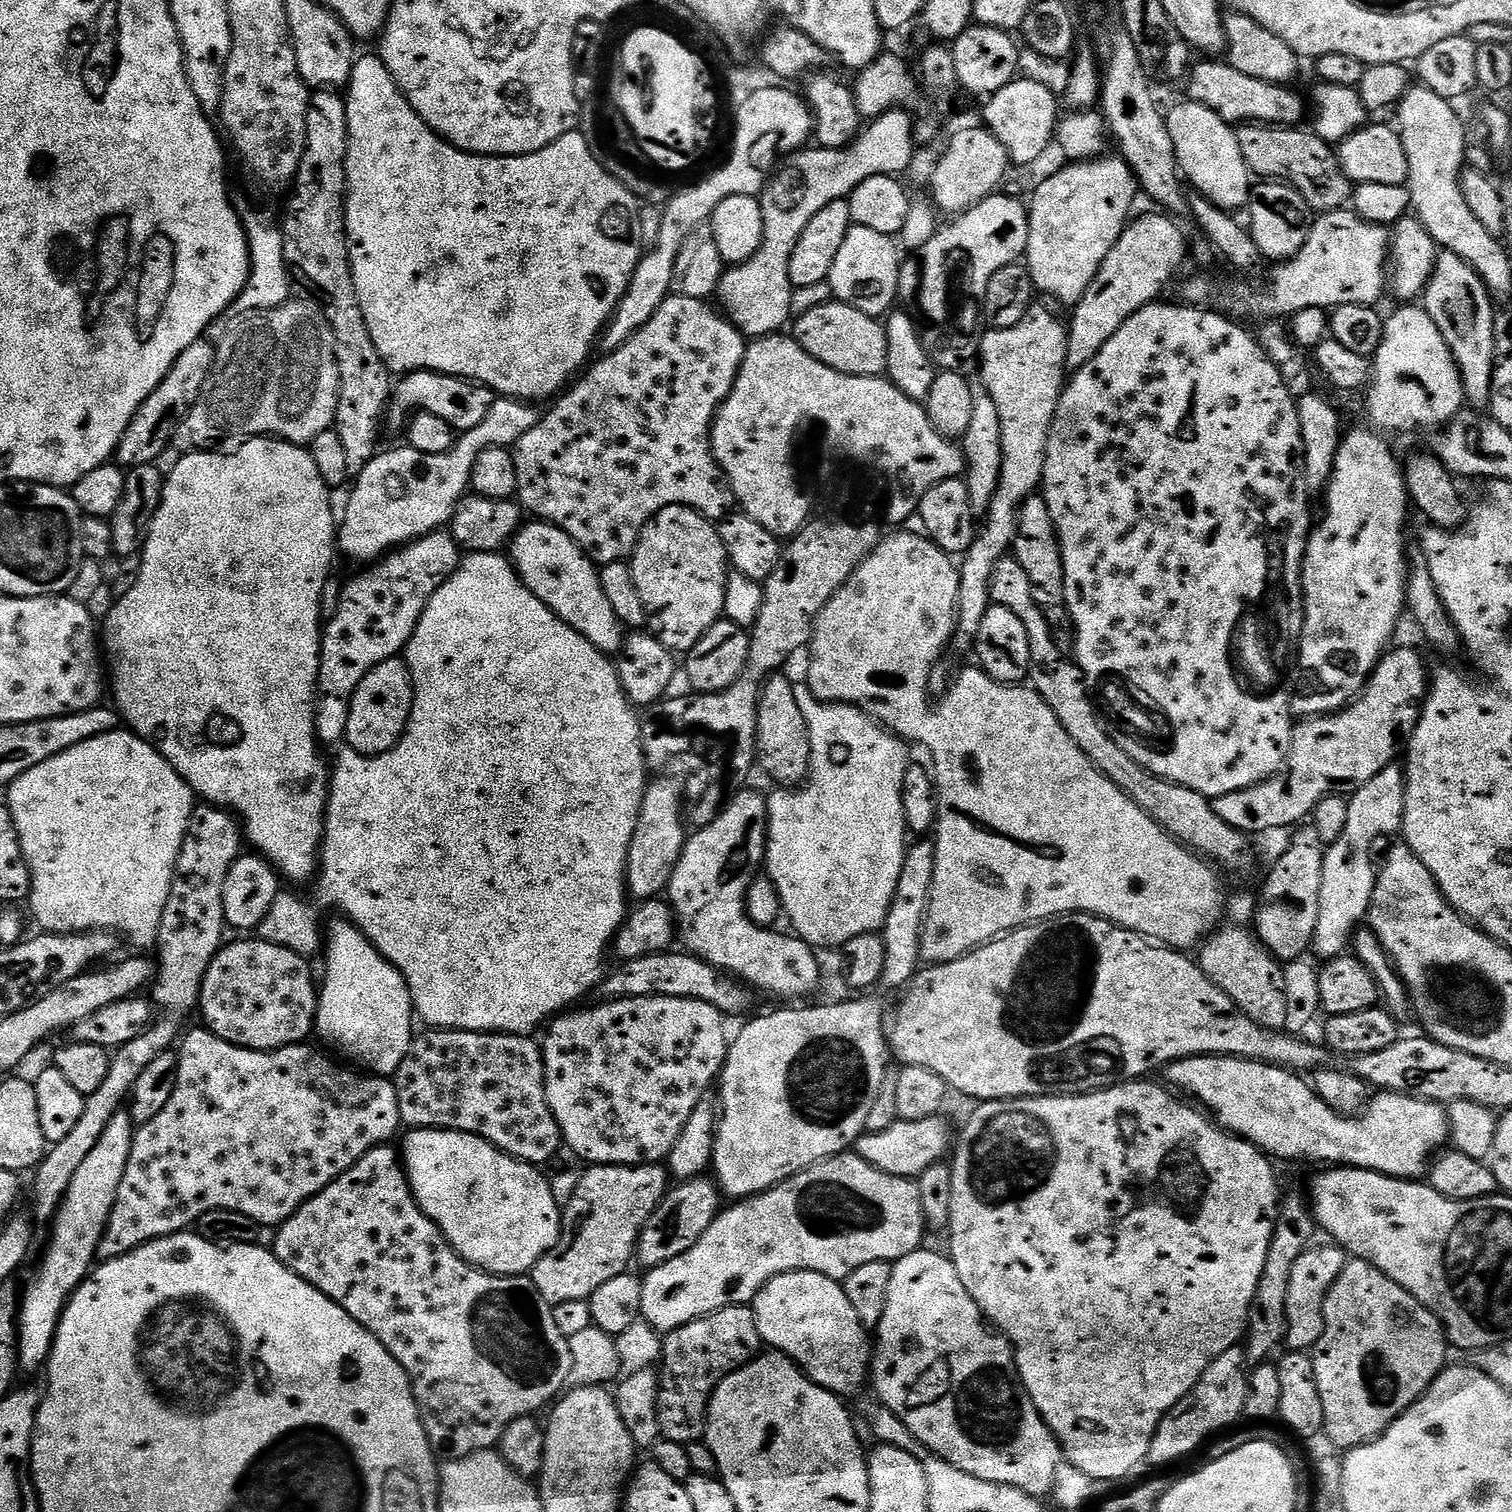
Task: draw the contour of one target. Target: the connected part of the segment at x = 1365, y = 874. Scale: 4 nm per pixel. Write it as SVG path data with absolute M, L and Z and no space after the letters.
M1393 762L1370 782L1347 797L1346 827L1338 842L1327 845L1322 862L1322 892L1318 894L1318 924L1312 948L1321 961L1345 955L1354 933L1368 915L1370 898L1376 885L1377 861L1372 861L1372 843L1401 831L1404 822L1404 768Z

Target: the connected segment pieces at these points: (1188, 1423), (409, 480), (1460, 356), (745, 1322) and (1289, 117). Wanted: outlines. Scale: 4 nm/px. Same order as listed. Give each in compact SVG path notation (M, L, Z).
M1237 1346L1218 1354L1214 1362L1202 1374L1202 1378L1162 1418L1154 1438L1150 1442L1147 1463L1172 1464L1188 1456L1211 1432L1228 1428L1236 1419L1244 1416L1244 1396L1248 1393L1249 1373L1244 1372L1246 1352Z
M497 395L494 406L490 406L486 418L474 426L474 430L459 433L456 445L442 454L422 454L410 446L392 448L389 452L377 451L376 457L360 471L351 485L352 493L348 496L348 505L342 512L342 523L338 528L338 548L352 560L357 560L360 566L368 566L385 557L389 552L412 541L429 536L431 532L441 531L451 525L452 515L460 505L472 483L474 462L482 450L491 448L515 449L519 440L529 430L538 426L542 415L541 409L535 403L517 400L514 396Z
M1441 251L1436 258L1436 265L1428 279L1428 285L1424 288L1422 306L1434 318L1434 326L1442 330L1442 338L1446 338L1446 346L1450 346L1450 354L1460 371L1462 386L1464 387L1464 399L1473 409L1480 410L1491 401L1492 398L1492 366L1496 362L1496 343L1494 342L1494 322L1497 309L1492 308L1494 303L1488 287L1478 278L1478 274L1458 254Z
M742 1304L711 1312L667 1333L662 1340L662 1355L658 1361L660 1393L656 1417L661 1437L685 1446L703 1441L708 1423L708 1403L712 1401L714 1390L733 1368L741 1368L761 1352L758 1322L754 1322L751 1307Z
M1204 58L1201 64L1193 63L1189 67L1186 77L1188 84L1187 99L1193 104L1206 106L1206 110L1214 110L1218 118L1222 118L1228 124L1239 126L1241 124L1262 124L1265 126L1300 126L1305 123L1304 108L1306 112L1306 100L1299 96L1286 84L1275 84L1274 82L1262 82L1259 78L1250 78L1247 74L1242 74L1234 70L1220 58Z

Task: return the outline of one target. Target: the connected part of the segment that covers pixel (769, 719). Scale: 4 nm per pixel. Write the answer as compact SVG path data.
M773 674L764 681L760 690L756 764L776 783L776 786L784 786L780 784L803 785L812 768L810 730L806 726L806 718L802 718L798 698L794 698L795 689L796 684L788 681L784 674Z

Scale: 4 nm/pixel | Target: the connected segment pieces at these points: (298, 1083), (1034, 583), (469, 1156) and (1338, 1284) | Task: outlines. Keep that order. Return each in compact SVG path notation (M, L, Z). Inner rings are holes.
M199 1026L188 1037L183 1037L178 1048L178 1086L174 1086L174 1094L170 1094L170 1102L166 1102L166 1110L158 1114L150 1122L139 1125L132 1137L130 1162L126 1162L126 1174L118 1186L116 1205L112 1217L108 1220L108 1229L104 1232L104 1240L98 1253L101 1261L113 1260L132 1252L135 1248L149 1244L163 1236L172 1236L176 1232L191 1229L197 1220L215 1208L225 1208L246 1214L254 1218L262 1226L279 1226L291 1218L304 1203L314 1198L330 1182L334 1182L346 1170L350 1170L372 1148L389 1143L388 1140L399 1128L402 1128L400 1107L396 1085L391 1079L375 1074L365 1074L351 1067L343 1068L335 1064L328 1056L323 1056L316 1048L308 1048L307 1043L291 1044L289 1048L279 1048L277 1052L255 1052L249 1048L239 1048L209 1032L207 1027Z
M1043 495L1029 496L1020 508L1020 517L1016 523L1014 555L1022 570L1026 570L1026 578L1030 578L1034 602L1038 602L1038 610L1042 610L1042 618L1046 618L1058 650L1065 654L1071 653L1076 646L1076 628L1072 624L1072 615L1066 602L1060 540L1056 536L1056 527L1050 518L1050 510L1046 506Z
M413 1128L407 1133L409 1136L404 1140L402 1147L402 1159L404 1171L408 1174L408 1184L412 1188L414 1198L418 1206L435 1224L442 1230L442 1234L450 1242L450 1246L459 1256L483 1272L491 1272L494 1276L523 1276L531 1273L532 1268L543 1258L551 1248L555 1246L560 1237L560 1218L562 1208L555 1204L551 1193L549 1177L543 1176L541 1169L534 1164L527 1164L524 1160L516 1160L513 1156L507 1156L500 1148L495 1148L490 1142L478 1138L474 1134L465 1132L447 1132L441 1128Z
M1349 1259L1342 1274L1330 1286L1322 1305L1324 1333L1311 1349L1318 1398L1322 1400L1325 1437L1329 1436L1340 1450L1357 1448L1382 1436L1384 1431L1412 1404L1415 1404L1436 1377L1444 1371L1448 1359L1448 1337L1439 1318L1418 1303L1398 1282L1386 1278L1382 1270L1364 1260Z

